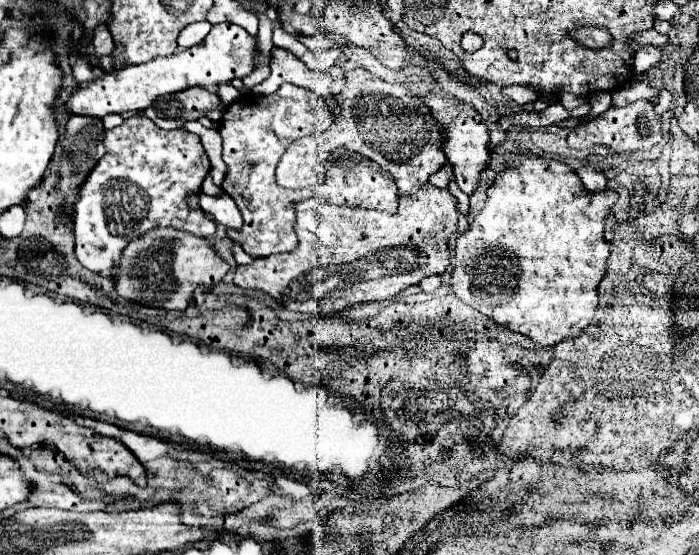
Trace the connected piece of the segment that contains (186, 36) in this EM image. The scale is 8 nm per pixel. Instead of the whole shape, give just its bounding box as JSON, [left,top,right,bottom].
[176,20,212,48]

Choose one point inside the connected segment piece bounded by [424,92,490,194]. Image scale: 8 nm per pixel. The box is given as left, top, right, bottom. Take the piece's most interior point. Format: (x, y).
(466, 137)

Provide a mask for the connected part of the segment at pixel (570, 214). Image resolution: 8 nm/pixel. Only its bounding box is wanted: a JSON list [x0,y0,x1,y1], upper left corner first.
[452,156,618,348]

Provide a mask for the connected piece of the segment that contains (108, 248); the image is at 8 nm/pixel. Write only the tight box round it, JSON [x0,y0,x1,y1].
[74,114,216,276]

